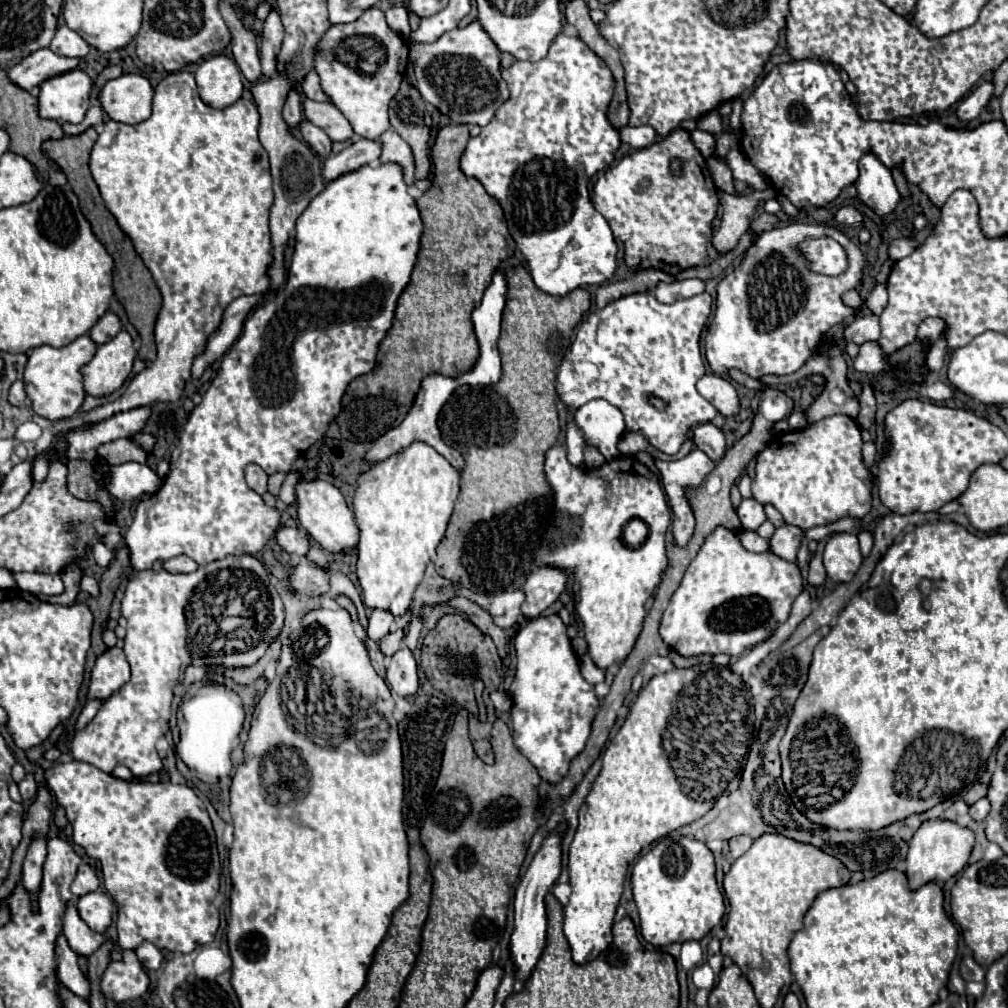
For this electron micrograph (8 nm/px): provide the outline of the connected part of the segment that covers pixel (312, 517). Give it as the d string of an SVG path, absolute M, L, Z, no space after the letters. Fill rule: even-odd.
M301 480L297 486L297 512L301 526L315 538L325 550L333 554L351 556L353 550L359 546L359 526L355 522L353 512L347 508L343 494L325 480Z

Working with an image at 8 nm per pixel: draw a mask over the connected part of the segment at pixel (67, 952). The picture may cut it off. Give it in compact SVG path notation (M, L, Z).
M63 934L57 936L55 944L55 956L57 956L57 978L73 990L81 998L89 998L89 982L83 976L83 972L77 966L77 954L69 948L67 938Z

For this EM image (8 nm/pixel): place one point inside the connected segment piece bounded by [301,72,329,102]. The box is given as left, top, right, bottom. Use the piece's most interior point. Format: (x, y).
(310, 85)

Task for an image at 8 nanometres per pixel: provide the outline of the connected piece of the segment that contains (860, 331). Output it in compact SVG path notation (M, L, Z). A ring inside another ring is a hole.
M875 314L857 316L847 328L845 328L845 340L853 338L855 344L863 344L867 340L879 338L879 318Z

